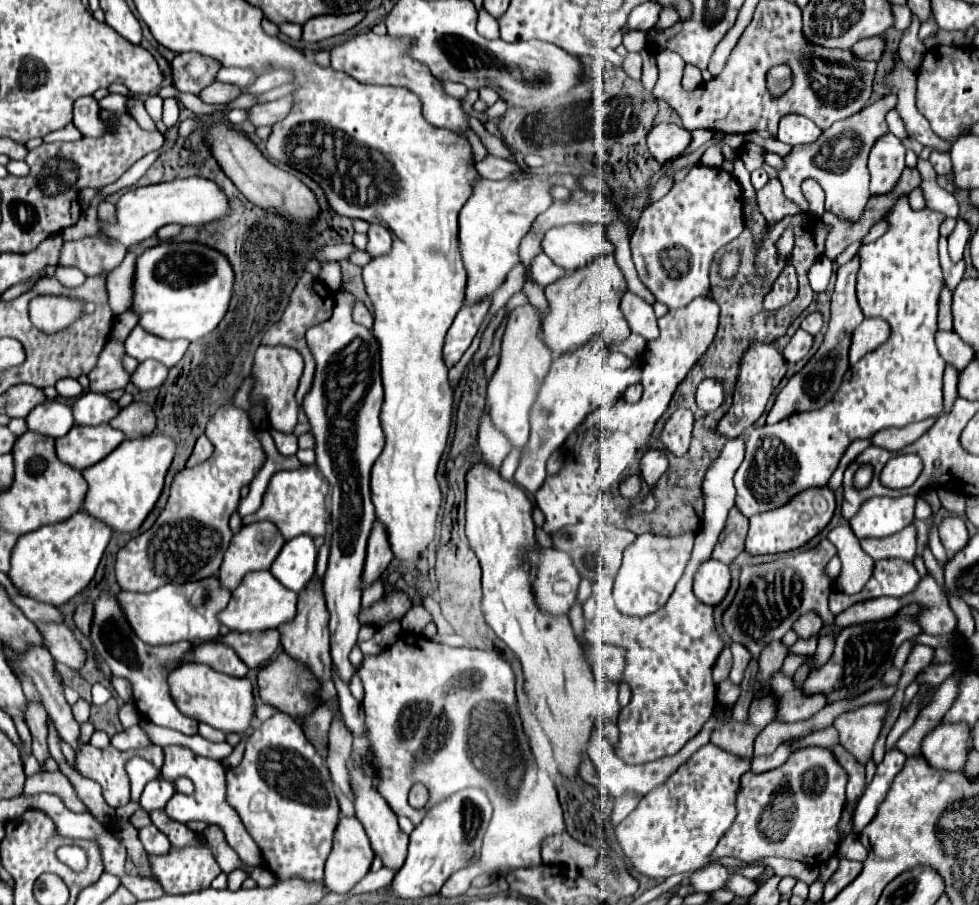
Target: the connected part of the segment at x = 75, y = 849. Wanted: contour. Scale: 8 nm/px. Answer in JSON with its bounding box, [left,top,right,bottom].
[57,845,87,873]

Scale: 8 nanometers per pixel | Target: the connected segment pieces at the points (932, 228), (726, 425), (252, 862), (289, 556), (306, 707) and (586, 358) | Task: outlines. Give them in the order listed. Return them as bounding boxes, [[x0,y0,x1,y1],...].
[[735,197,945,517],[717,343,789,439],[161,745,261,867],[269,535,317,593],[257,651,315,725],[515,339,641,493]]

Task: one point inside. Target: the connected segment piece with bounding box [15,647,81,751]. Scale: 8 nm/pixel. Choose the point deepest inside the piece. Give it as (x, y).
(37, 663)

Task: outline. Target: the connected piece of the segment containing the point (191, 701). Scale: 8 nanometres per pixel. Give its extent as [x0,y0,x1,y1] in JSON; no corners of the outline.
[167,663,255,733]

